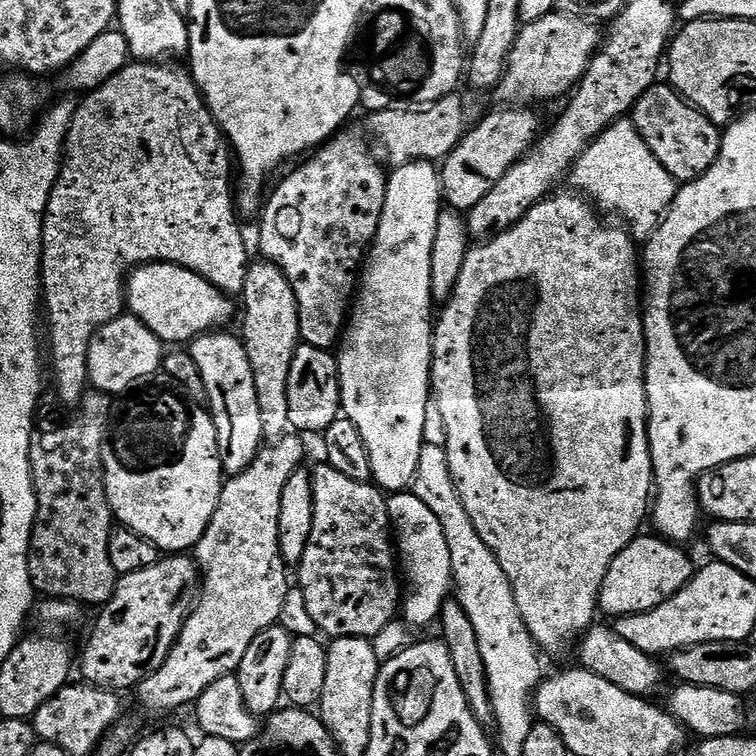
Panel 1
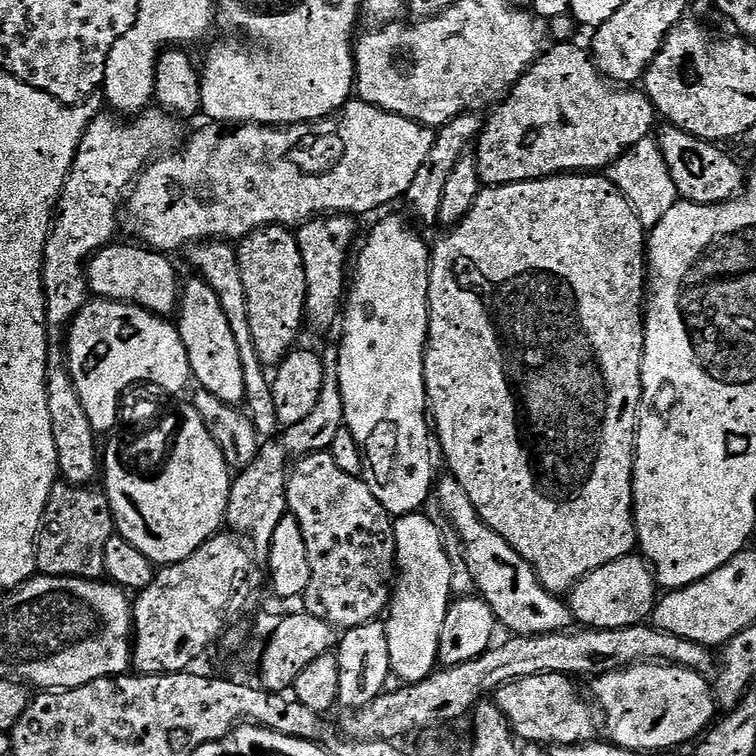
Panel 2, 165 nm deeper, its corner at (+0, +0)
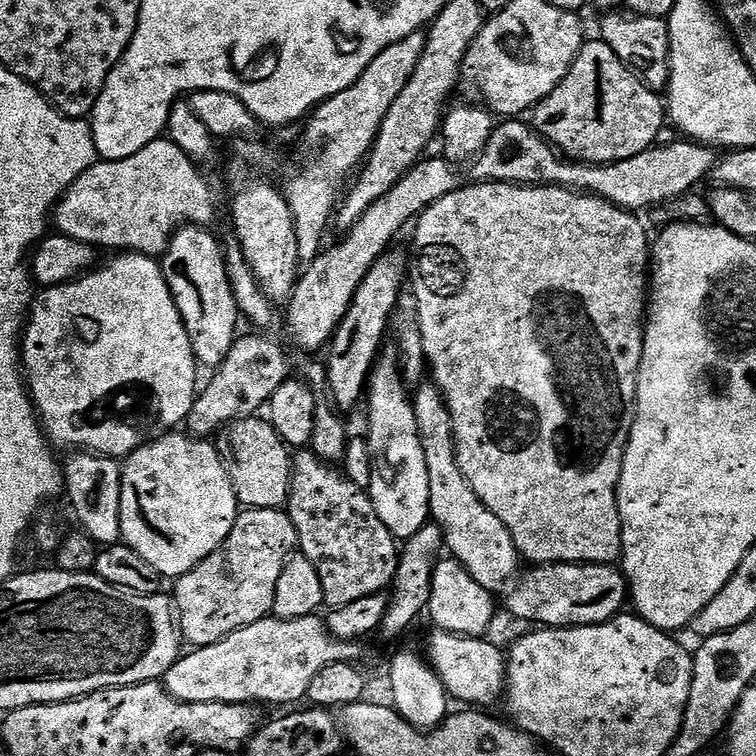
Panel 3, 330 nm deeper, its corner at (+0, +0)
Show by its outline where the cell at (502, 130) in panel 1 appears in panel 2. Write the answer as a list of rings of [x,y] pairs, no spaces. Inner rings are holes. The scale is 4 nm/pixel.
[[[576,42],[553,43],[550,47],[552,49],[549,52],[548,49],[541,51],[540,57],[533,64],[528,65],[528,72],[525,76],[499,101],[501,104],[493,110],[492,117],[490,115],[487,117],[484,131],[480,133],[480,138],[474,145],[474,155],[476,157],[481,185],[517,184],[518,182],[526,182],[527,180],[542,180],[546,176],[592,174],[597,170],[607,170],[611,168],[613,162],[619,156],[626,154],[626,150],[638,146],[638,142],[647,140],[653,135],[652,123],[658,120],[658,113],[656,107],[650,102],[650,98],[645,96],[639,87],[632,86],[627,88],[609,80],[600,71],[600,67],[590,55],[589,49],[587,47],[579,48],[577,44]]]

